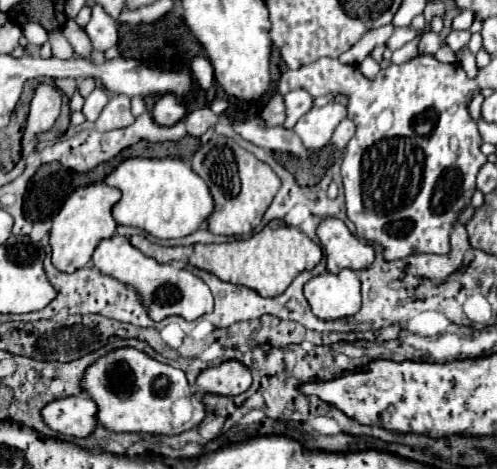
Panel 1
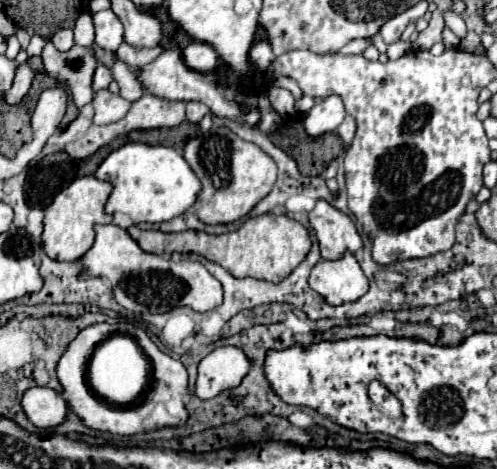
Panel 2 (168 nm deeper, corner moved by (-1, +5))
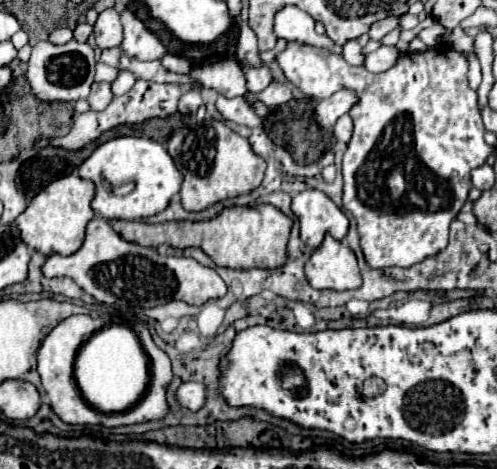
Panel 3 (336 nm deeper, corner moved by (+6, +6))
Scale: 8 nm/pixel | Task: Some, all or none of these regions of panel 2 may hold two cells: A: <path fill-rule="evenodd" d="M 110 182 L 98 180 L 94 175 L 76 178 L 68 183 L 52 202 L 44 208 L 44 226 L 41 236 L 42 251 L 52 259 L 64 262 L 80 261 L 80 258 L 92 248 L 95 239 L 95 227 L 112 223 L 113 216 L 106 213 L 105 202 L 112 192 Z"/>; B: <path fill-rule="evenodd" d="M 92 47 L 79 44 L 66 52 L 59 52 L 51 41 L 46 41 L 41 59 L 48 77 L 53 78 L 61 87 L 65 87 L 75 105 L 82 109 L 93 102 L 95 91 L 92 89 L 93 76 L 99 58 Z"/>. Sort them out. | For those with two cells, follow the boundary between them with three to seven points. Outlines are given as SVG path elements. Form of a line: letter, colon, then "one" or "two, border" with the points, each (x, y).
A: one
B: one

